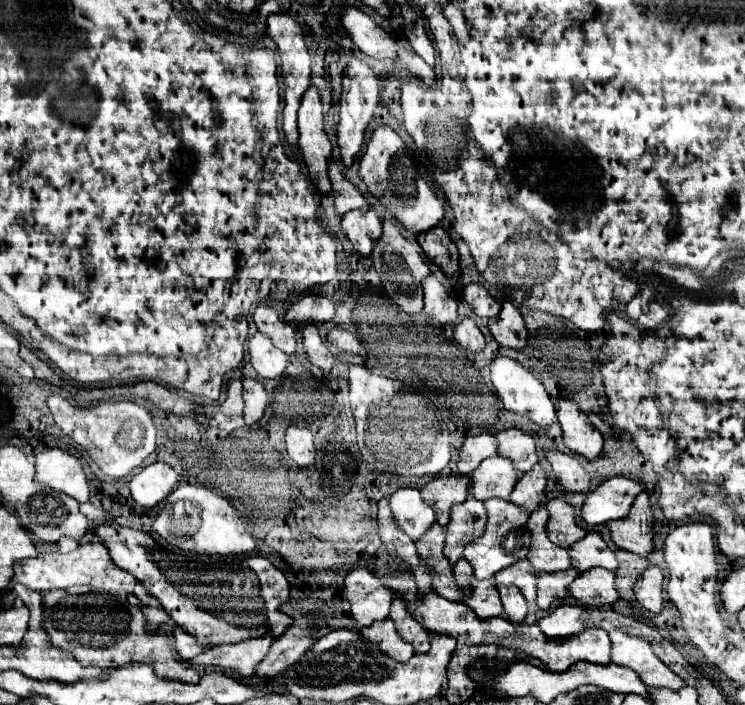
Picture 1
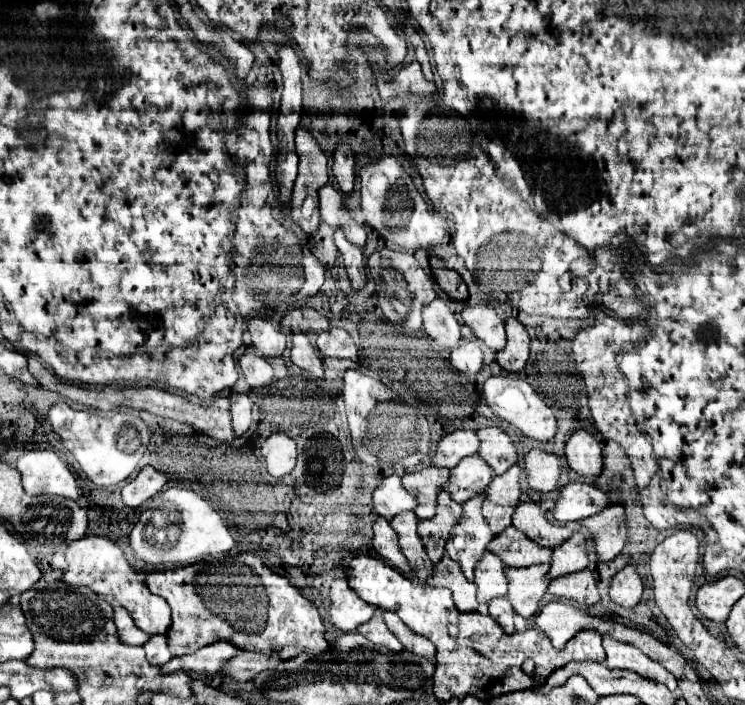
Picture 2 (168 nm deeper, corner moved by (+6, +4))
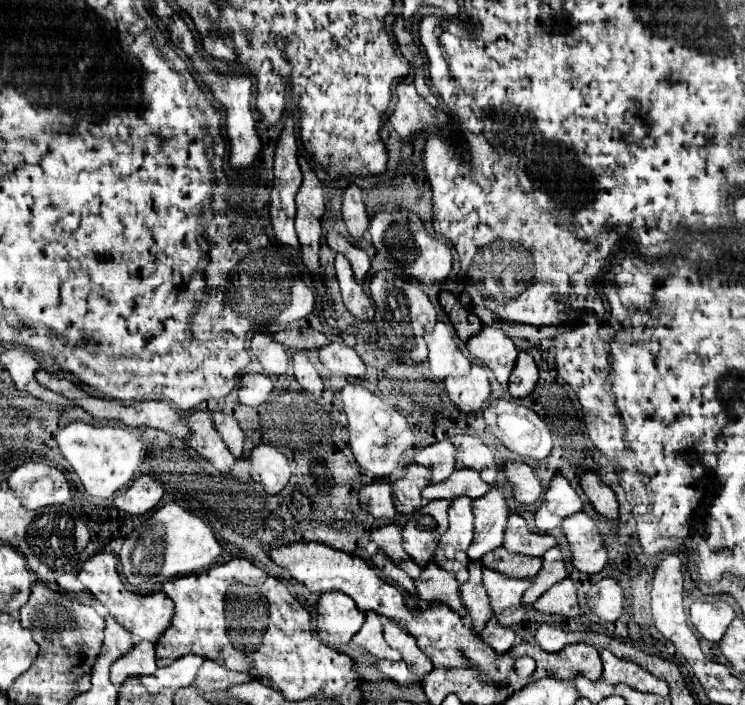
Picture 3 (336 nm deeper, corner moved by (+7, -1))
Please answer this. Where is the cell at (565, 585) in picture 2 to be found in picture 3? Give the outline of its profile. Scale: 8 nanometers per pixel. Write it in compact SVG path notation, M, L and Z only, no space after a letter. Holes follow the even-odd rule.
M570 578L564 582L558 582L556 586L548 588L536 602L534 602L536 612L548 614L548 616L562 616L562 618L574 618L580 616L580 606L578 606L578 594L576 586Z

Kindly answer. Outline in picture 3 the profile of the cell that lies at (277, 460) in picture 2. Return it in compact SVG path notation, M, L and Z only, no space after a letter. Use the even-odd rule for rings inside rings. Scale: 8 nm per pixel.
M260 444L250 454L250 474L268 494L278 494L290 480L288 458L272 444Z

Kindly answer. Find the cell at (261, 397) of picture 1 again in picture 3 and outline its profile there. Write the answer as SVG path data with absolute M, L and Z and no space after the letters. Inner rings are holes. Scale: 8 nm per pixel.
M212 412L214 422L216 422L216 430L220 430L220 436L224 438L224 442L228 444L230 452L240 458L242 450L244 450L244 430L240 428L238 420L234 416L228 416L224 412Z

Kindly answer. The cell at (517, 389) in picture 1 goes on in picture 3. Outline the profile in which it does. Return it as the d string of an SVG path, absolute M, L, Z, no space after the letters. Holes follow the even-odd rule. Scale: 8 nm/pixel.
M498 398L498 400L490 402L490 406L486 406L486 410L484 410L484 420L502 444L522 458L540 462L552 450L552 434L550 434L548 424L544 422L544 418L538 412L524 406L518 398L510 398L510 400Z

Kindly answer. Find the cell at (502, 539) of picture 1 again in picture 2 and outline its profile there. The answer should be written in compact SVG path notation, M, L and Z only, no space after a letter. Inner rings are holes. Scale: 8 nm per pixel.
M473 497L473 501L463 503L461 521L453 527L451 547L447 547L447 555L457 561L469 581L473 581L475 563L487 551L487 543L493 539L485 517L481 515L481 497Z

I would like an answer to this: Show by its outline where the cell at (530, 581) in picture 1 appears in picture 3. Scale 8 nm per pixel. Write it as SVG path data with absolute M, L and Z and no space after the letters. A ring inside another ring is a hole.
M472 560L468 570L470 570L470 578L468 578L468 582L464 582L460 586L460 594L462 594L462 602L468 610L468 616L472 618L474 630L482 630L484 624L488 622L488 618L492 618L490 598L482 584L482 562Z

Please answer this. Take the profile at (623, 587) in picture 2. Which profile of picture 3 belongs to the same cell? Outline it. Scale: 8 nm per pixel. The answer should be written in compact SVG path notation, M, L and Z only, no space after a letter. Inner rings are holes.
M604 578L588 590L588 606L606 622L616 622L624 610L624 590L616 578Z

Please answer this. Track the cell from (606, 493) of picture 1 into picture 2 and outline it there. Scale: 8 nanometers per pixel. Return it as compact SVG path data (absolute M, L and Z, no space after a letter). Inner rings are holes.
M569 483L559 489L555 501L555 521L579 521L603 511L609 505L607 495L591 483Z

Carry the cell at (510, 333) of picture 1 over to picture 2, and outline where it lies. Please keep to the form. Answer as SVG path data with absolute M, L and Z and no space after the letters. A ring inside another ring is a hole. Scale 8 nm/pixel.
M507 319L507 347L497 353L499 365L509 373L525 369L529 359L529 335L517 319Z

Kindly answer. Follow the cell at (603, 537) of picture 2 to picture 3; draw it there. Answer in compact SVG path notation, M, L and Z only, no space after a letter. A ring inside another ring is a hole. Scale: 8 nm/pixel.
M584 512L572 514L572 518L562 522L562 530L572 548L572 564L580 572L598 574L608 562L608 552L604 546L604 536L598 530L592 530L590 516Z

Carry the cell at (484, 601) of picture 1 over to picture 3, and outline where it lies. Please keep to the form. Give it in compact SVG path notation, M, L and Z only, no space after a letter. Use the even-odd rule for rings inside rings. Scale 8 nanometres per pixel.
M434 562L424 566L424 574L416 580L416 592L422 604L428 602L444 602L446 606L452 606L460 616L466 616L466 606L460 598L460 584L458 580L448 572L440 570Z

